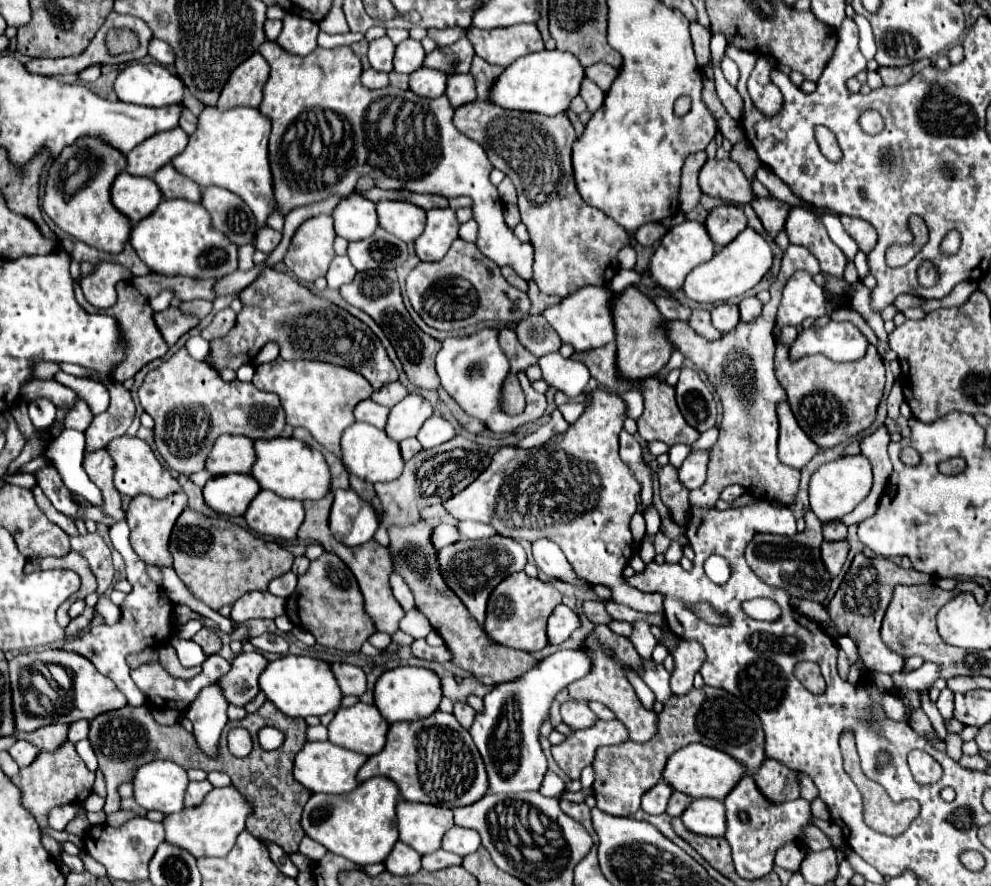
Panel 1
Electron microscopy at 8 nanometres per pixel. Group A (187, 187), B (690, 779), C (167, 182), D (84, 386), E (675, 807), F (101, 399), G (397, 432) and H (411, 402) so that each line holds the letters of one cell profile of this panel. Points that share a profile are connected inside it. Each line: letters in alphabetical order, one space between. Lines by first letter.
A C
B
D F
E
G H

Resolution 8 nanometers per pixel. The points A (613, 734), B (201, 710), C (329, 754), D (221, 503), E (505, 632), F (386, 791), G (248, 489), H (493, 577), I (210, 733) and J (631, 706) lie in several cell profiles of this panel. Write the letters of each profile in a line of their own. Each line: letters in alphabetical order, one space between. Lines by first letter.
A
B I
C
D G
E
F
H
J

